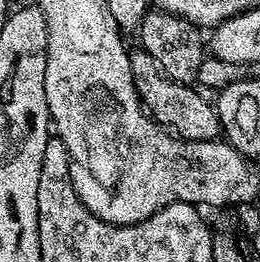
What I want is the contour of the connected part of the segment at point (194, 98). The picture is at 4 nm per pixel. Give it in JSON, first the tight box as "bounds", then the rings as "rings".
{"bounds":[129,46,222,140],"rings":[[[137,46],[129,53],[131,74],[135,82],[135,90],[139,94],[146,112],[161,125],[162,128],[179,136],[183,140],[216,140],[222,135],[221,120],[217,117],[217,109],[196,92],[196,87],[187,84],[176,84],[151,58],[144,48]]]}

